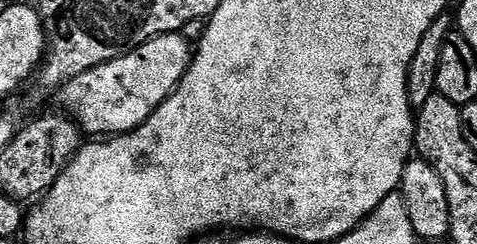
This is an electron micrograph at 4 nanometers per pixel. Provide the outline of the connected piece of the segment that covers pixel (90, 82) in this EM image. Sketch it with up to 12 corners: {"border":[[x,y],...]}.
{"border":[[151,38],[60,85],[86,137],[121,136],[167,102],[193,53]]}

